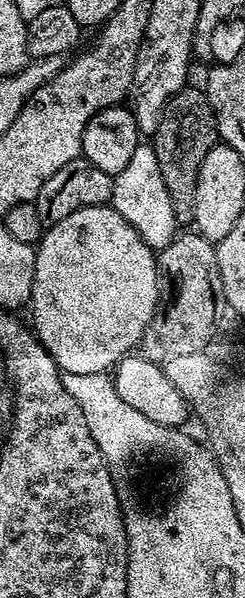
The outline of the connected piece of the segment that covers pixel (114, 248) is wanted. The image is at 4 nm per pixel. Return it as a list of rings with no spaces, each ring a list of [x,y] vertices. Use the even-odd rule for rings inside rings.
[[[111,204],[71,212],[71,216],[42,233],[35,249],[35,280],[27,303],[27,310],[33,313],[33,333],[55,360],[58,370],[64,373],[104,374],[112,371],[140,343],[147,324],[157,311],[161,293],[157,254]]]

